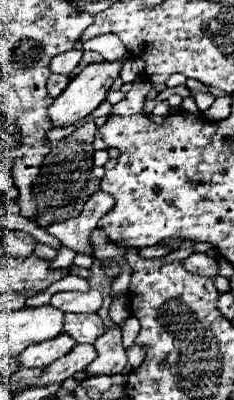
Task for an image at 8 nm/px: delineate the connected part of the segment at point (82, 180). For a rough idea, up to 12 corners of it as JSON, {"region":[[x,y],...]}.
{"region":[[95,122],[51,146],[33,184],[37,224],[83,210],[99,192]]}

